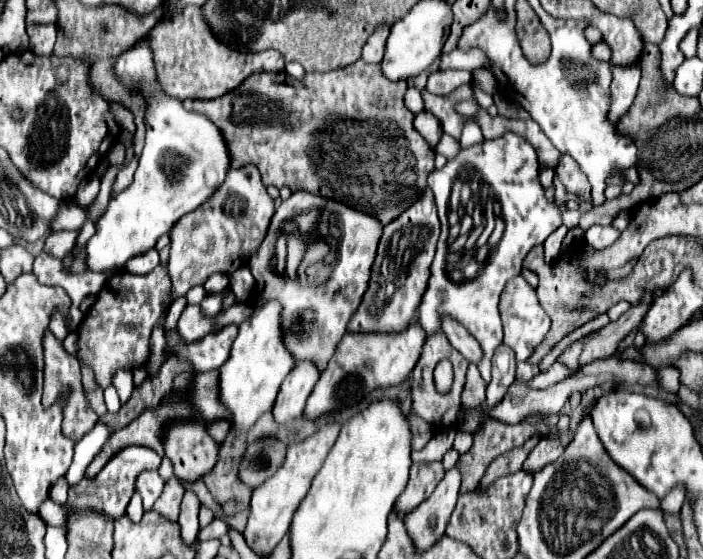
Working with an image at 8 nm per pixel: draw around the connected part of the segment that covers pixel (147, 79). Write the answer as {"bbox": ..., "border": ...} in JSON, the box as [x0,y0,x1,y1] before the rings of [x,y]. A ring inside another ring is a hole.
{"bbox":[84,35,230,273],"border":[[[144,35],[116,57],[114,75],[120,81],[130,81],[132,89],[138,91],[146,103],[146,145],[134,173],[134,181],[120,195],[110,199],[106,213],[96,221],[96,233],[84,247],[86,271],[96,273],[122,269],[128,259],[154,249],[156,241],[170,233],[182,215],[194,211],[212,195],[212,191],[216,191],[218,185],[222,185],[230,165],[218,127],[200,113],[188,113],[180,99],[164,95],[156,75],[150,35]],[[178,157],[184,159],[180,169]]]}

